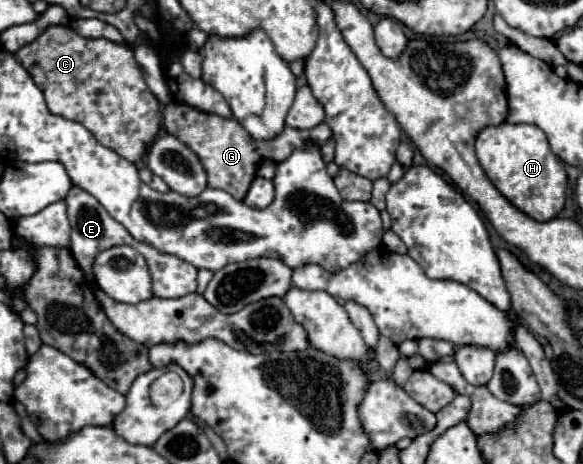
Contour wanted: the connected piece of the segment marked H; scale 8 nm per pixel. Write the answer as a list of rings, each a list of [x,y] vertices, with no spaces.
[[[503,122],[481,130],[475,140],[475,150],[487,178],[513,206],[537,222],[547,222],[559,216],[565,206],[567,172],[563,162],[551,152],[541,128],[533,124]]]

